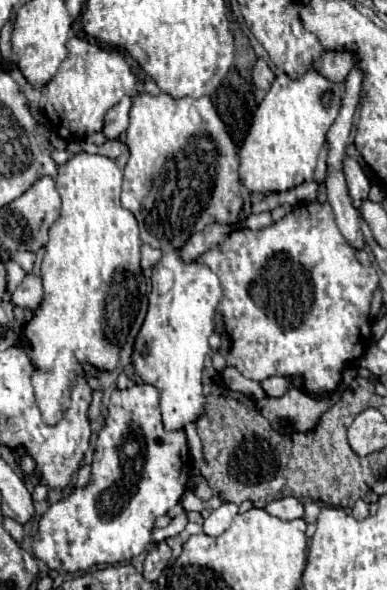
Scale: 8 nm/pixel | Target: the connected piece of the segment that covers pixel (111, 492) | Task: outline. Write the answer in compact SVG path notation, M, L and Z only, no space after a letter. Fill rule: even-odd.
M134 384L126 390L114 390L108 404L106 426L98 434L88 486L76 488L66 500L56 502L42 516L34 536L34 554L56 572L80 572L100 564L130 562L150 544L154 520L176 506L186 492L186 482L194 460L188 452L184 430L166 432L158 410L158 390L150 384Z

